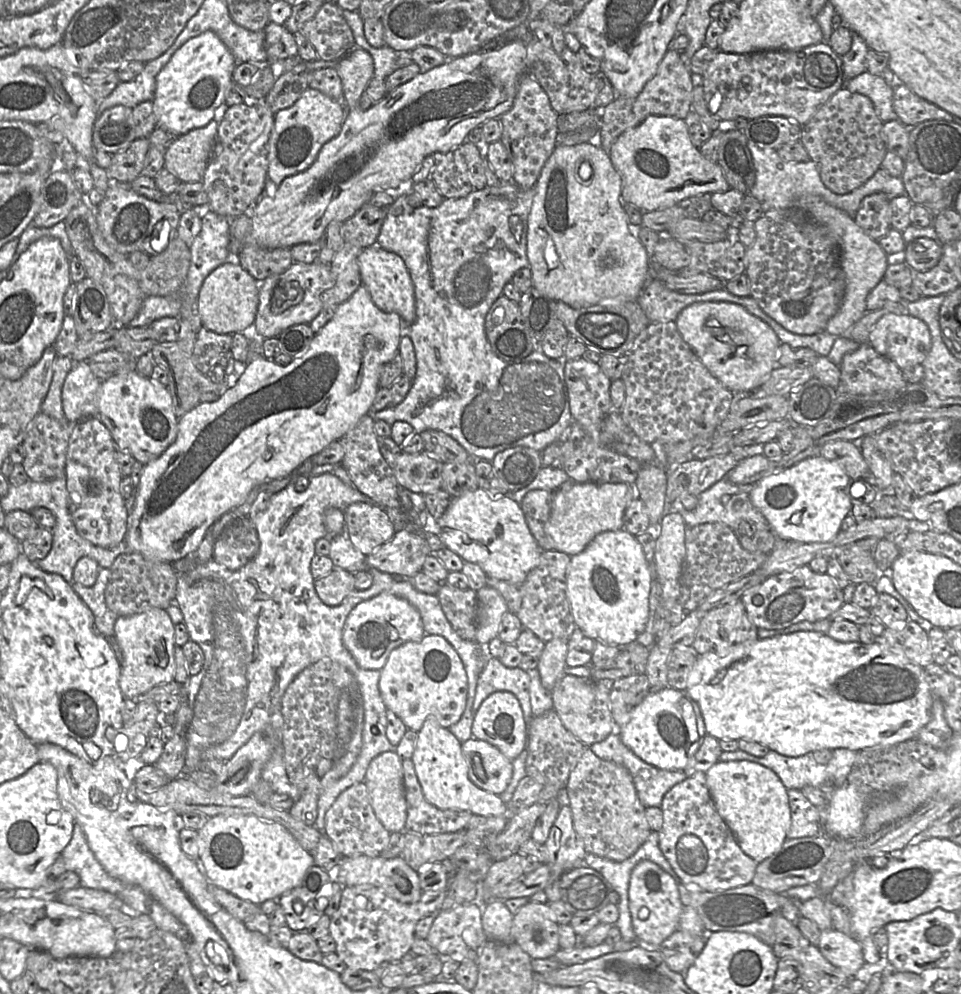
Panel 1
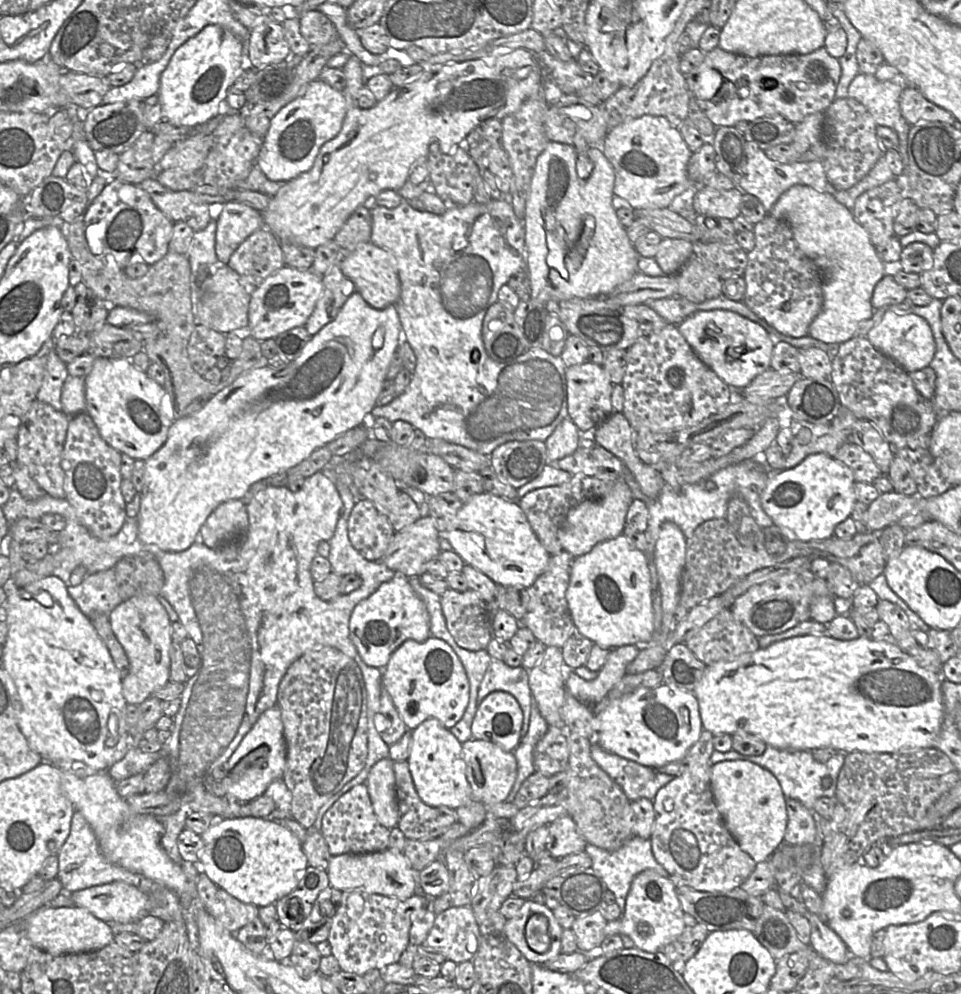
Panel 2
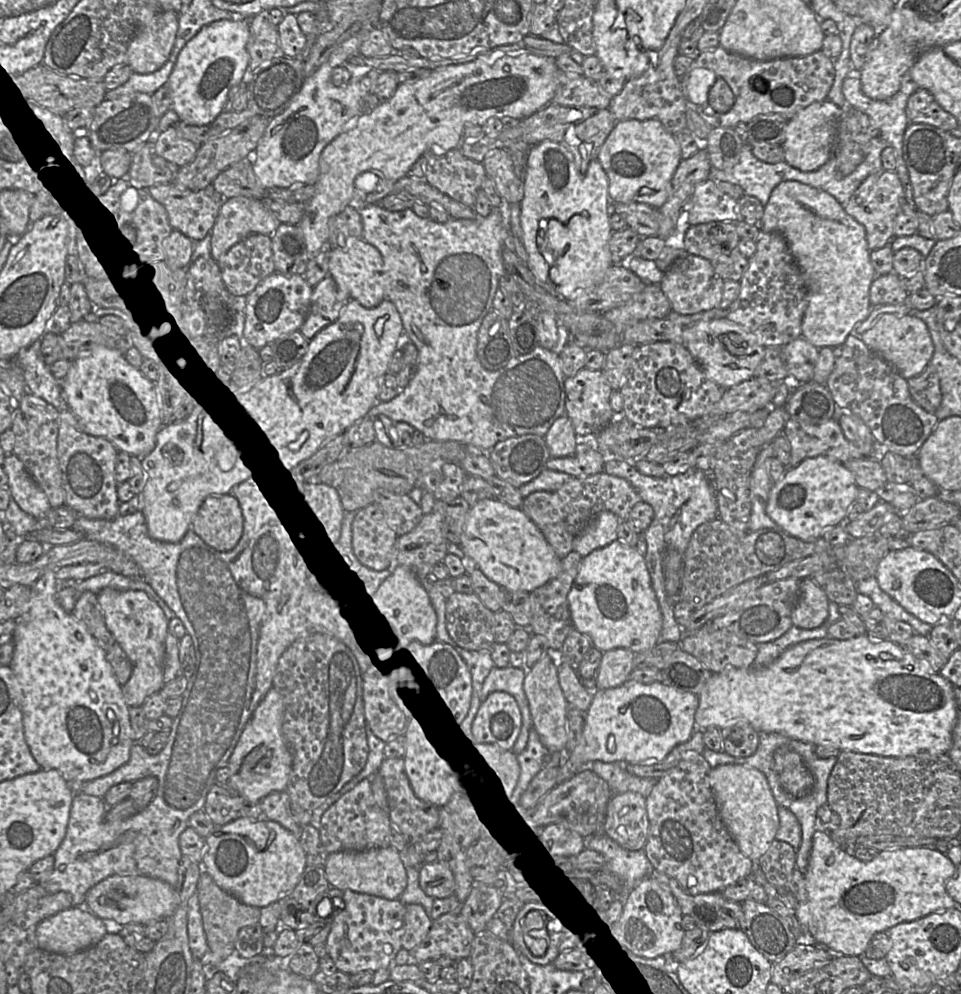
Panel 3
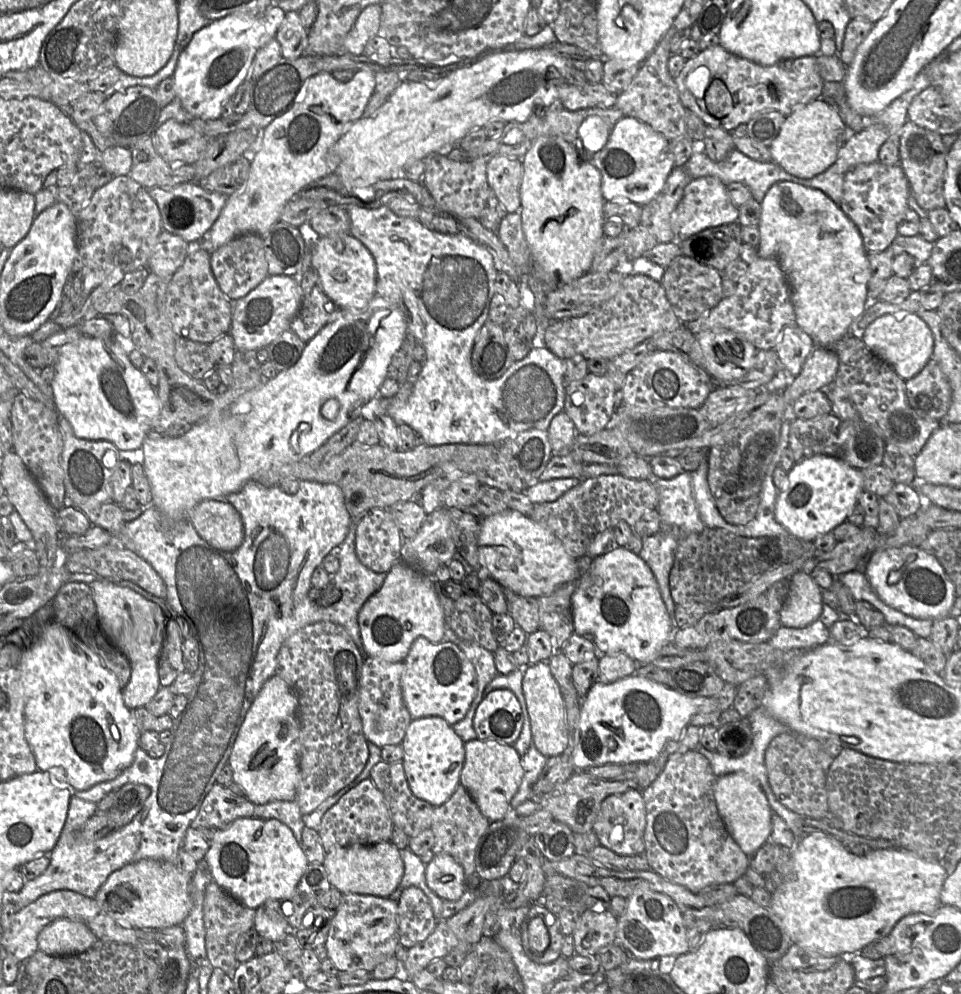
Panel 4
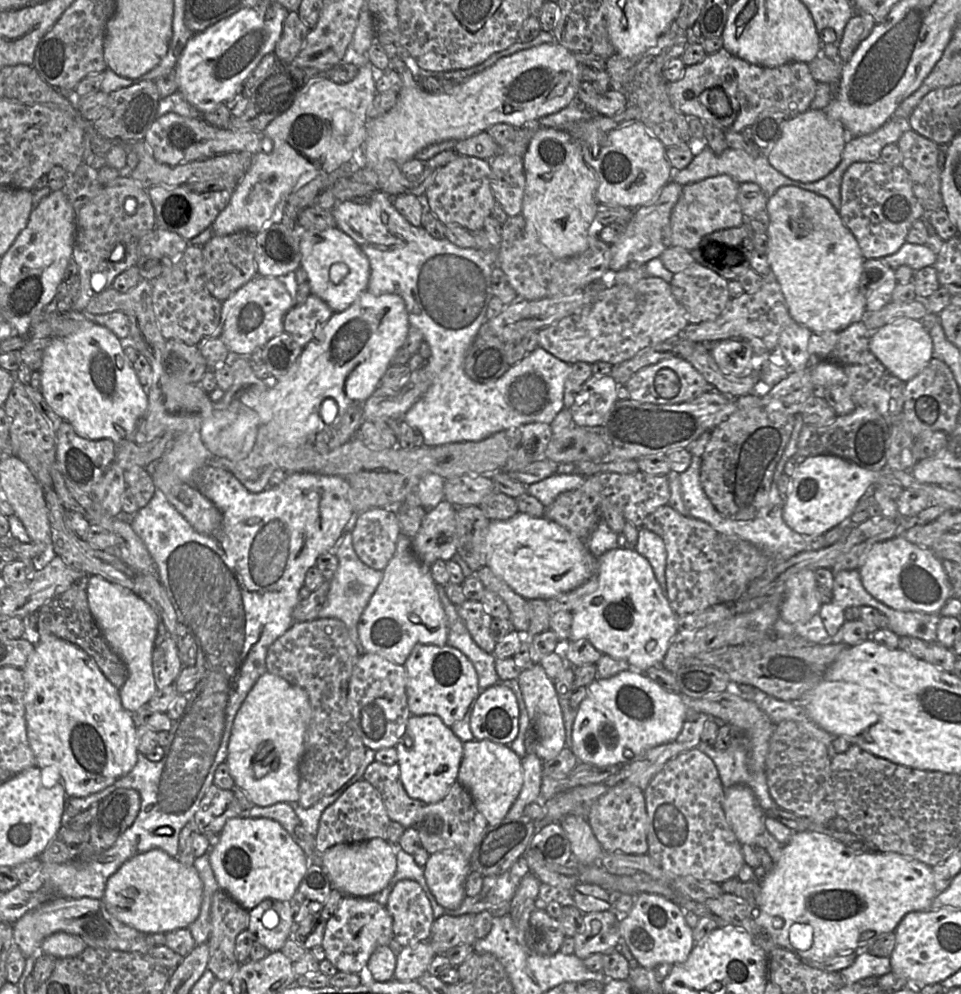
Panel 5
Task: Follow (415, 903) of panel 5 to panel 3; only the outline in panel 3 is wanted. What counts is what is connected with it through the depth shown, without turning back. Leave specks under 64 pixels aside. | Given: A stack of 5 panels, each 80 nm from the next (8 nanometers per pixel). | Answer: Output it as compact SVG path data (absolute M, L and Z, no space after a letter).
M406 905L405 932L401 938L402 947L408 951L415 949L428 935L433 921L423 906Z

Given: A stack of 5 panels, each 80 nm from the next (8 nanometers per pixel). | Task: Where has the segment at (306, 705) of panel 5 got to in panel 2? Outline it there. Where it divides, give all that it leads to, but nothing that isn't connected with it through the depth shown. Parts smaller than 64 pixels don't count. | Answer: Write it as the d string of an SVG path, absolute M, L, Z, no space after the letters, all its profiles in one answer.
M276 704L259 716L229 760L222 765L226 768L226 776L218 782L226 792L224 797L231 797L239 802L249 802L262 796L274 780L283 777L285 763L286 741L281 711Z

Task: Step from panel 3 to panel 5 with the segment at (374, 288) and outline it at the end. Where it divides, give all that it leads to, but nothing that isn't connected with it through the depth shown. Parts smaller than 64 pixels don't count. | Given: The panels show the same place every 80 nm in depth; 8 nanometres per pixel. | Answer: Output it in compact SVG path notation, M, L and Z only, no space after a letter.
M338 227L322 231L302 230L300 233L301 267L306 271L311 293L324 300L334 313L349 308L361 292L367 291L370 263L359 245Z

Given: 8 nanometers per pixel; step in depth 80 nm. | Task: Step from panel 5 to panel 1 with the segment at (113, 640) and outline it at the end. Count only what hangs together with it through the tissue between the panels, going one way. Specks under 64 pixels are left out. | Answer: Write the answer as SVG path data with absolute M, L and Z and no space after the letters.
M151 608L131 616L117 617L114 640L122 654L119 685L126 699L138 700L153 687L175 681L174 624L165 609Z

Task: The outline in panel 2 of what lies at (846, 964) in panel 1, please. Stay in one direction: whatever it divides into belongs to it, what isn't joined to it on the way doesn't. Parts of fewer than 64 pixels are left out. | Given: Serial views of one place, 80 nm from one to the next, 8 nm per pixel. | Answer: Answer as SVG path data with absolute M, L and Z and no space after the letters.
M807 912L807 920L811 926L810 946L823 958L843 964L851 956L841 938L826 924L824 919Z

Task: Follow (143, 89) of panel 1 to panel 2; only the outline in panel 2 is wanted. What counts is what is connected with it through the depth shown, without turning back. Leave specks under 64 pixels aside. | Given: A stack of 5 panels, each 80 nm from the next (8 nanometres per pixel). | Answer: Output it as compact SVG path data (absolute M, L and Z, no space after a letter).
M165 52L158 60L140 63L133 79L122 86L111 87L104 95L101 104L111 104L131 99L145 100L157 94L160 78L171 59L172 53Z

